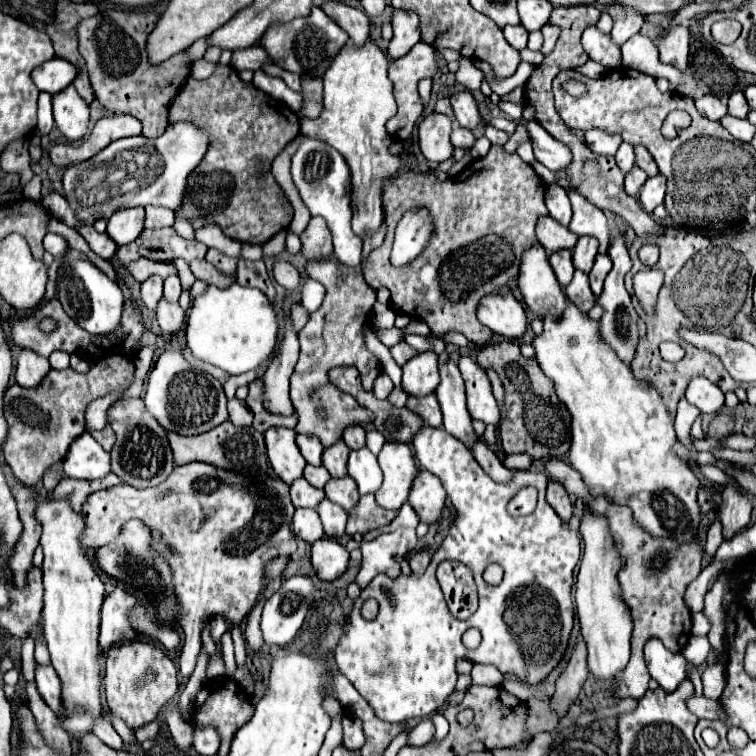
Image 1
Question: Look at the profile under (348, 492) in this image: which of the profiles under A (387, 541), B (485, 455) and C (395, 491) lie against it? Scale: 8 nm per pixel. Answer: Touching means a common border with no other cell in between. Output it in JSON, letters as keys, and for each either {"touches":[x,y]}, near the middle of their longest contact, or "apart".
{"A":"apart","B":"apart","C":"apart"}

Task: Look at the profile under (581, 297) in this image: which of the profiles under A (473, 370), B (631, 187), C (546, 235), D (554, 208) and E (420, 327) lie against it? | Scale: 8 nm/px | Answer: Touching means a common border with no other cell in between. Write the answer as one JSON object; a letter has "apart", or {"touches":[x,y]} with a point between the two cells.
{"A":"apart","B":"apart","C":"apart","D":"apart","E":"apart"}

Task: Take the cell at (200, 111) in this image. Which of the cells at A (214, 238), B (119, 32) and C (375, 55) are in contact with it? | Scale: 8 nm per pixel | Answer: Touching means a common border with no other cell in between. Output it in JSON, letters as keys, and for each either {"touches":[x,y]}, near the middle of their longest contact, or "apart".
{"A":{"touches":[221,231]},"B":{"touches":[174,99]},"C":{"touches":[299,127]}}

